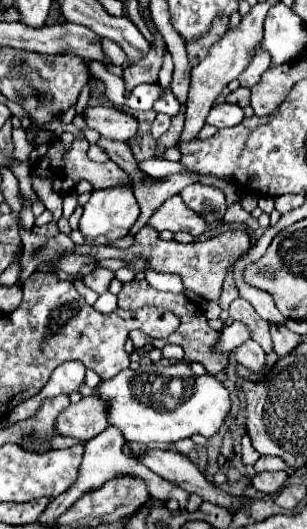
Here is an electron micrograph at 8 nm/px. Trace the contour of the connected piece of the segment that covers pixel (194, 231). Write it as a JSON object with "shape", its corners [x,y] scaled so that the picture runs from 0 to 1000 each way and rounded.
{"shape":[[[580,369],[541,376],[528,384],[528,391],[489,410],[482,425],[502,429],[515,440],[534,433],[547,433],[560,440],[606,437],[625,448],[645,448],[697,429],[697,425],[664,422],[664,414],[651,414],[651,406],[625,406],[625,399],[612,399],[612,391],[599,391],[599,384],[586,384]]]}

